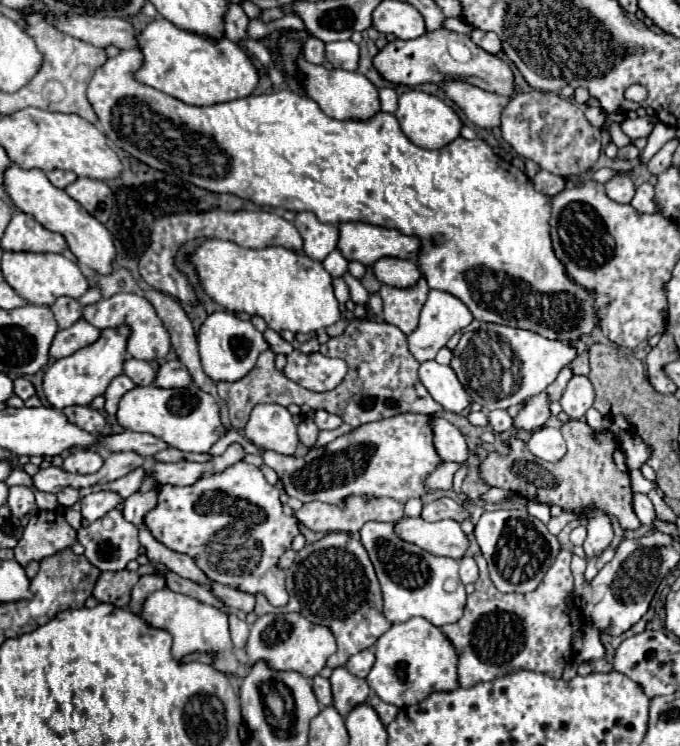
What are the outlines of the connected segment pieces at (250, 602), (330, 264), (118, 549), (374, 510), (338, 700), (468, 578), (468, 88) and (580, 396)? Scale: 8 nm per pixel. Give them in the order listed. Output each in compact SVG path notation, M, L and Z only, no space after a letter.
M211 584L211 592L223 600L229 608L237 608L237 610L245 610L245 612L251 612L255 608L255 596L253 594L245 594L241 590L235 590L235 588L229 588L229 586L223 586L223 584Z
M333 250L325 260L323 260L323 266L325 270L331 274L331 276L343 276L347 272L347 260L343 258L343 254L339 250Z
M111 510L107 512L103 518L95 520L93 524L89 524L87 528L79 528L77 530L77 542L81 542L85 546L85 556L87 560L97 566L101 572L117 572L117 570L125 570L127 562L135 560L139 556L139 538L137 538L137 528L127 522L121 514L121 510Z
M353 496L347 500L345 508L337 508L333 504L323 504L323 502L309 502L309 504L303 504L303 508L299 512L293 512L289 506L285 506L285 512L297 516L297 520L301 524L305 524L307 528L311 528L315 532L359 532L359 528L367 520L379 520L379 522L401 520L403 518L403 504L399 504L397 500L391 500L391 498L367 500L363 496Z
M345 666L335 668L331 678L331 690L333 690L333 706L339 710L341 716L347 716L351 708L357 704L363 704L369 698L369 686L365 678L353 676Z
M463 556L459 560L459 576L461 576L461 582L463 584L469 584L469 582L475 582L479 578L479 570L477 570L477 564L473 558L469 556Z
M461 80L443 82L445 94L463 110L469 122L479 128L495 128L501 124L501 112L507 106L509 96L485 92Z
M573 374L571 380L567 382L559 402L561 402L561 408L569 414L569 418L579 420L593 406L593 400L595 400L595 394L593 394L593 386L591 386L589 378Z

